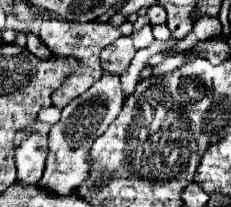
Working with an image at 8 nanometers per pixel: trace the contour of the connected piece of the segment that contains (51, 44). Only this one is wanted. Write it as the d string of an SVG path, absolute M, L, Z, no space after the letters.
M50 18L50 20L42 22L42 28L40 28L42 42L58 56L74 56L74 58L78 58L82 62L82 68L76 70L72 76L68 76L64 80L64 84L56 92L52 92L52 104L54 106L64 108L72 98L86 92L90 88L90 84L100 78L100 50L104 46L108 46L112 40L116 40L118 36L120 36L118 28L112 28L108 24L98 24L98 22L72 24L72 22L58 20L58 18Z

